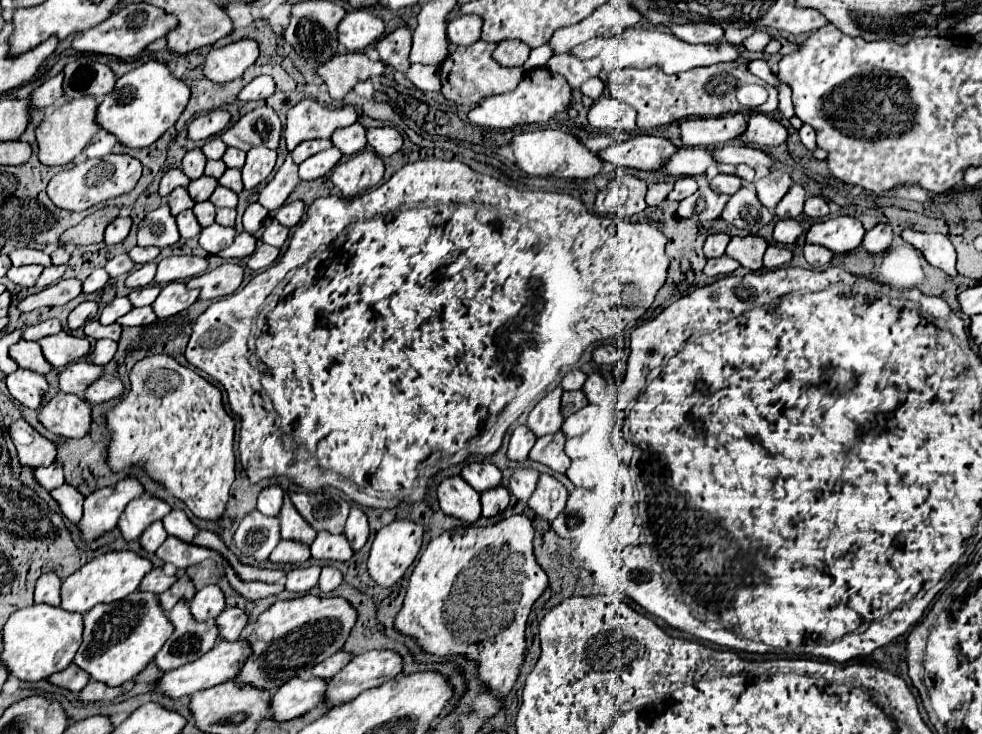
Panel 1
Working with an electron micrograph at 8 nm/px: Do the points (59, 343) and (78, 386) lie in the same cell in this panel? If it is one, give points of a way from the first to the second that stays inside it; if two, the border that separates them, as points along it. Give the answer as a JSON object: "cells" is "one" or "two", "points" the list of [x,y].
{"cells":"two","points":[[60,370],[63,370],[66,366],[68,366],[68,364],[78,361],[79,359],[86,359]]}

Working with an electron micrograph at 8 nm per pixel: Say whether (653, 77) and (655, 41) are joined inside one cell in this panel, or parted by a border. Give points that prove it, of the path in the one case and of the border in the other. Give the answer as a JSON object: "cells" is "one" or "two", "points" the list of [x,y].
{"cells":"two","points":[[607,76],[614,72],[614,70],[631,67],[639,69],[660,67],[666,74],[672,75],[700,66],[734,61]]}

